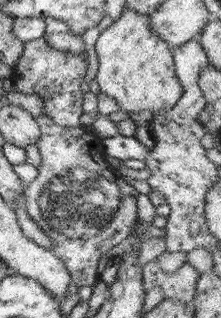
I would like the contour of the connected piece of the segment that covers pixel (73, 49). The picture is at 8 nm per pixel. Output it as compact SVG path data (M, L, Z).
M46 17L43 22L45 23L43 38L53 50L64 50L70 54L85 54L85 45L83 39L77 33L72 33L69 30L68 24L63 21Z

